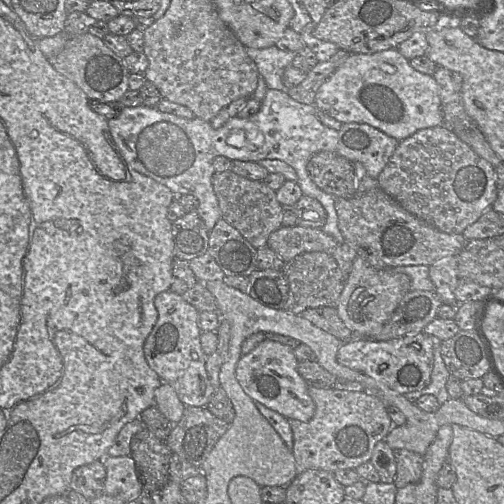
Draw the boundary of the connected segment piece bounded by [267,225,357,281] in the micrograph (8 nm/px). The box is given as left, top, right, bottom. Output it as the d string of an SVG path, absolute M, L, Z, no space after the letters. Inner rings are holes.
M298 225L292 227L282 226L272 232L268 238L267 246L284 262L288 262L304 252L325 252L336 260L343 275L345 275L345 281L357 256L352 246L346 242L339 244L321 228Z

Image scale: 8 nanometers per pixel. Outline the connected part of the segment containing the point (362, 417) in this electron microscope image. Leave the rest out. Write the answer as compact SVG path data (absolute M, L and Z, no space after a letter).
M309 386L308 392L315 403L312 419L308 422L288 419L293 432L292 454L298 466L298 473L308 469L329 472L356 469L368 462L375 445L385 440L393 426L384 402L366 391Z

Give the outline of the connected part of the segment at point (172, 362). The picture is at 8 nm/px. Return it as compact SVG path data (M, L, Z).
M171 290L156 295L155 307L158 311L158 319L144 343L144 355L149 366L158 374L163 383L168 383L176 391L179 399L185 406L207 407L214 388L206 371L206 357L201 347L201 333L199 327L199 312L182 295Z

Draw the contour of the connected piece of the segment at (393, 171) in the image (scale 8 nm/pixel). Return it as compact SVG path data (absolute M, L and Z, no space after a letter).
M443 125L418 130L399 141L394 153L377 177L377 185L406 211L449 234L461 234L483 212L492 208L497 197L495 168Z

